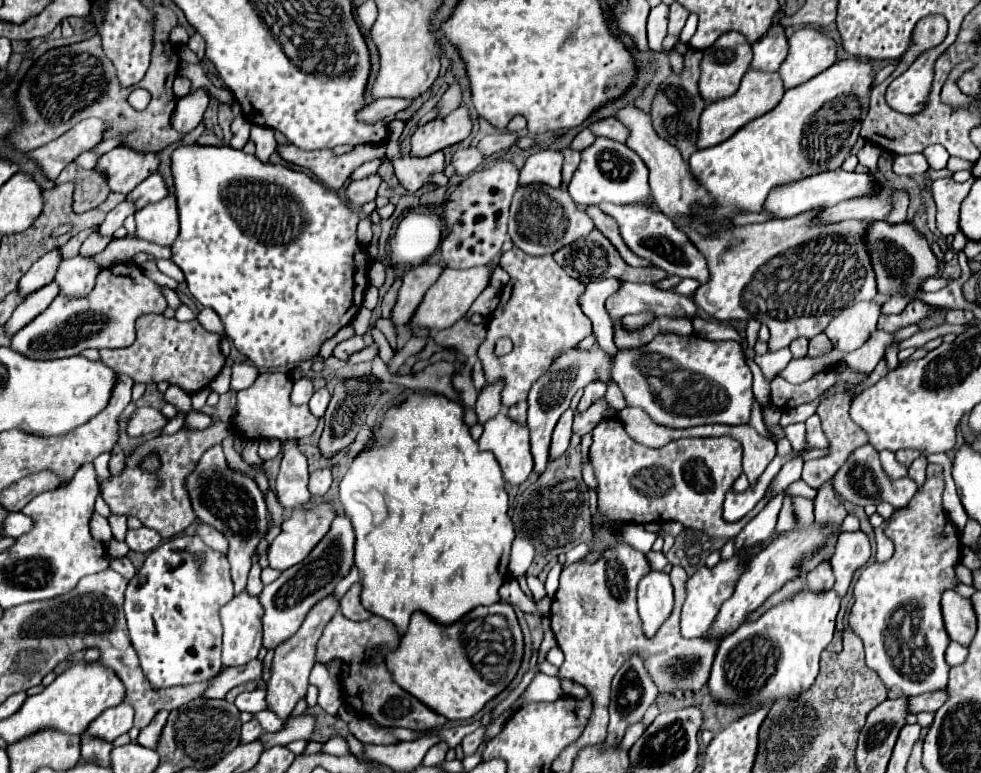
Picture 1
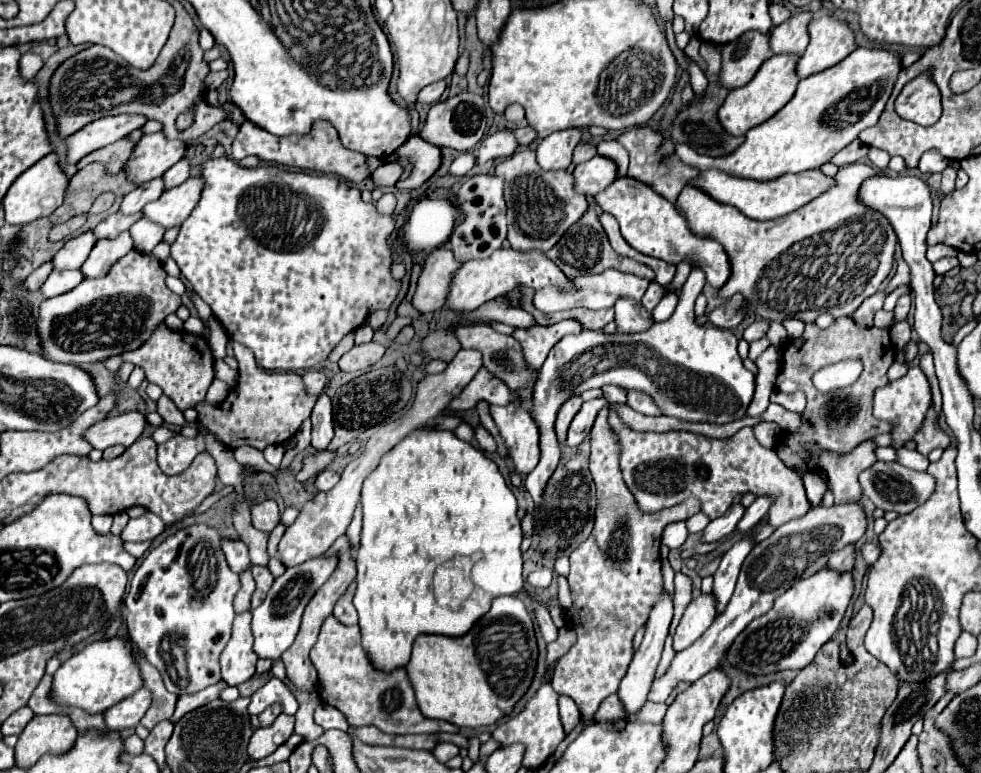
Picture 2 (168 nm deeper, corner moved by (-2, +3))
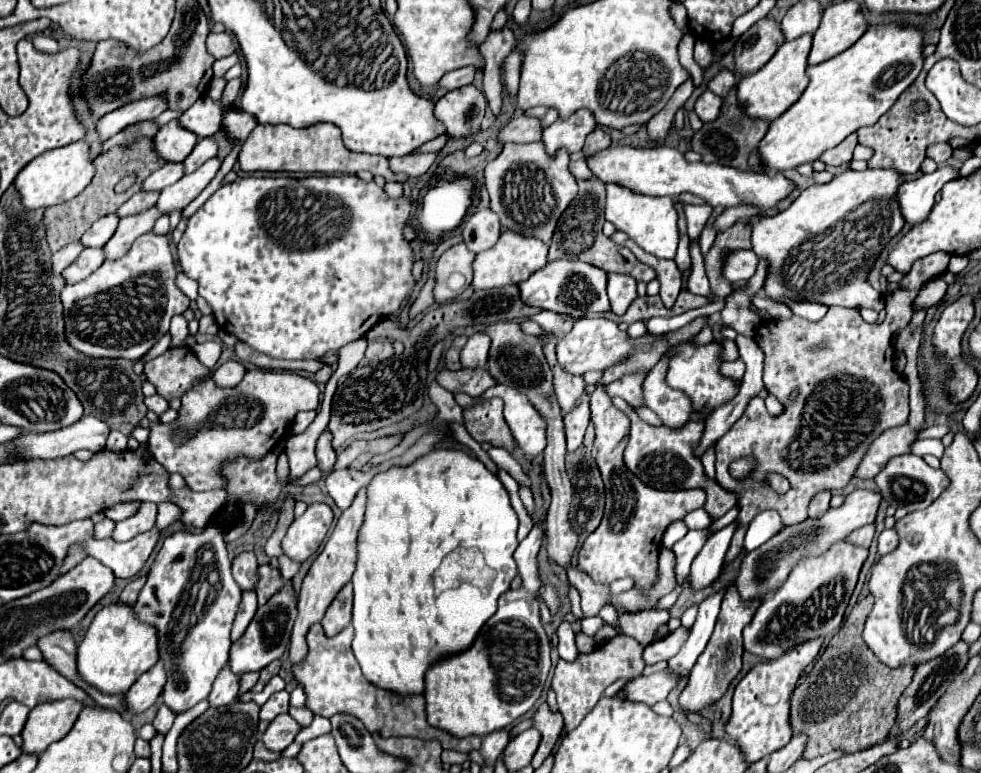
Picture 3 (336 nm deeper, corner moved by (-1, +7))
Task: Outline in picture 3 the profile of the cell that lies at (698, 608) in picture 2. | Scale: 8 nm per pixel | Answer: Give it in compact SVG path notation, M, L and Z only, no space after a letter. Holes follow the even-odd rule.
M683 626L675 632L671 632L667 638L663 640L655 640L651 642L649 646L645 646L645 652L643 652L643 660L645 664L657 664L661 660L669 660L677 654L679 646L683 646L683 642L687 640L687 634L689 630L685 630Z

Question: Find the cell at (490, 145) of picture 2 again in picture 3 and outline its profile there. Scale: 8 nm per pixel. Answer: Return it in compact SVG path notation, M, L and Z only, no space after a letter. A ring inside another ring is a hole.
M523 114L523 116L513 118L499 132L499 140L501 142L537 142L537 140L541 140L541 134L543 134L543 126L541 126L539 118Z

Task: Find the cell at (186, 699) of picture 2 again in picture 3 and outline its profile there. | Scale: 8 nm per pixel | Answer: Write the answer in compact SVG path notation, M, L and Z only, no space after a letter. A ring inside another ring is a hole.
M161 704L161 706L159 706L159 712L157 712L155 720L153 720L153 726L155 726L155 730L157 730L159 734L165 736L165 734L169 732L173 720L175 720L175 714L171 714L171 710L167 710L167 706Z

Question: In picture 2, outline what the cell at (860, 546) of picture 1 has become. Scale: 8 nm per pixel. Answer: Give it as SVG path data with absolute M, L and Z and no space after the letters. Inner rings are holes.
M866 542L866 544L858 550L858 554L860 554L868 564L874 564L876 558L880 556L880 548L874 546L874 544L870 544L870 542Z

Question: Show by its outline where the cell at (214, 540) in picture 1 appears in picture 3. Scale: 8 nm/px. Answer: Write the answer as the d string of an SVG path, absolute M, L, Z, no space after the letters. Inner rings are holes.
M241 552L233 560L233 578L243 592L257 588L257 560L253 552Z

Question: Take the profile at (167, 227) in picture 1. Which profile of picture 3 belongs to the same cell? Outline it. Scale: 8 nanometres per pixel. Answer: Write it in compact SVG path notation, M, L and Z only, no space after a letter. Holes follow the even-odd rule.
M219 158L207 160L193 174L187 174L179 182L167 186L159 196L157 208L161 212L167 212L167 214L173 212L173 210L183 210L189 202L193 202L205 190L205 186L215 178L219 168L221 168Z

